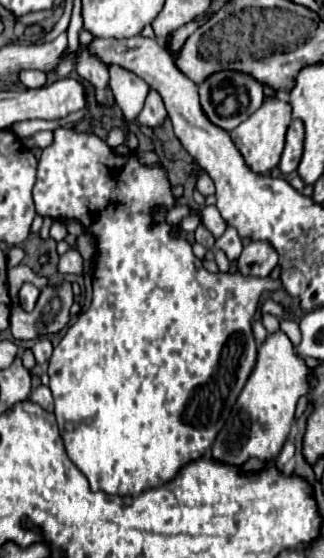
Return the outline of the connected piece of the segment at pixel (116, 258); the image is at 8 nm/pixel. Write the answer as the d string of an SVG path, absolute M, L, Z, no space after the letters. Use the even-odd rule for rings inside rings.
M55 129L55 141L47 149L43 149L43 155L39 159L37 169L37 183L33 187L33 201L37 207L37 213L43 217L53 219L77 219L83 223L83 227L93 233L97 241L97 261L95 261L95 273L93 273L93 299L87 311L79 315L79 319L67 329L59 345L53 349L53 355L49 359L49 389L55 397L55 417L61 429L61 439L65 445L65 451L69 459L77 465L77 469L87 477L93 491L105 491L109 495L131 495L137 497L139 493L161 487L163 483L169 483L181 467L187 463L203 457L207 449L213 445L217 433L221 431L223 423L227 421L231 407L235 405L239 391L243 389L243 383L247 383L255 359L257 359L257 345L251 331L251 321L257 311L259 295L261 291L273 291L279 287L279 281L271 281L269 277L243 277L237 271L229 273L209 273L203 269L201 259L197 259L191 251L191 245L185 239L171 237L169 225L165 223L167 209L173 207L173 195L171 195L171 183L167 179L165 169L159 167L145 167L137 161L137 157L131 153L127 157L115 155L113 149L99 139L93 133L77 133L73 129Z

